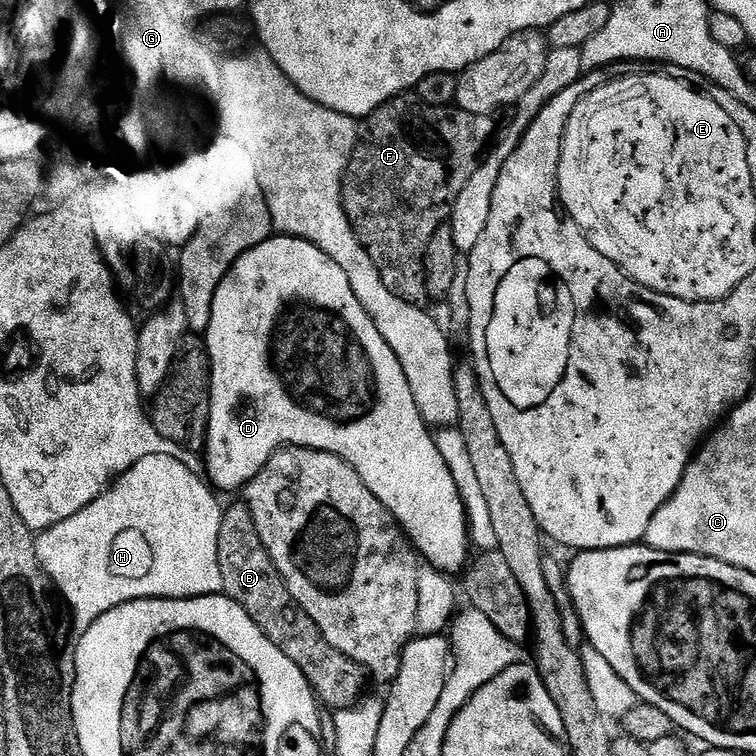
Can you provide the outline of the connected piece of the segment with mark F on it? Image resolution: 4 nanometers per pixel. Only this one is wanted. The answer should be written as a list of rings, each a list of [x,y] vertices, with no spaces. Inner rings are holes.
[[[412,94],[386,101],[381,108],[359,121],[356,145],[344,171],[344,182],[340,185],[340,205],[344,207],[358,242],[366,254],[370,254],[370,262],[374,262],[382,282],[386,282],[386,290],[398,294],[402,302],[410,302],[419,308],[429,303],[424,265],[426,246],[430,246],[434,230],[449,223],[458,194],[462,194],[466,182],[474,178],[474,170],[480,167],[498,128],[494,121],[492,116],[470,114],[455,106],[426,106],[426,102],[417,100]]]

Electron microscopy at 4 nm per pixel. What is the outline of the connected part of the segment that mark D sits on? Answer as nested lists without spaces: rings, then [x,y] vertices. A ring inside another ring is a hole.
[[[273,235],[266,242],[262,242],[257,248],[252,248],[246,254],[242,254],[242,258],[238,258],[238,262],[226,274],[226,278],[218,286],[218,290],[214,294],[214,306],[210,314],[210,326],[206,333],[208,345],[206,351],[210,359],[212,359],[212,405],[210,406],[210,422],[208,423],[208,442],[206,445],[206,457],[208,456],[208,476],[213,489],[224,492],[236,492],[247,488],[248,483],[258,475],[259,472],[266,466],[266,462],[274,453],[280,451],[281,448],[289,446],[294,448],[313,448],[319,452],[329,452],[338,458],[342,458],[351,466],[358,474],[358,478],[362,478],[362,482],[366,482],[366,486],[370,486],[370,494],[374,494],[374,498],[378,498],[378,502],[382,502],[382,506],[386,506],[386,510],[390,510],[390,514],[394,514],[394,518],[400,524],[400,529],[406,533],[409,540],[412,542],[412,547],[416,549],[417,553],[425,561],[440,562],[436,560],[464,560],[469,559],[468,552],[470,553],[470,541],[468,538],[468,519],[466,518],[466,510],[462,498],[458,494],[458,486],[454,486],[454,474],[450,474],[450,466],[446,466],[446,462],[442,459],[442,454],[438,450],[438,446],[434,442],[433,429],[429,427],[427,422],[422,418],[422,414],[418,412],[418,405],[414,402],[414,397],[410,392],[410,385],[406,380],[406,375],[403,373],[403,368],[399,364],[398,358],[395,356],[394,351],[387,345],[385,338],[378,332],[378,326],[374,326],[374,322],[370,318],[370,314],[366,314],[366,310],[362,306],[362,302],[358,302],[358,298],[354,294],[354,290],[350,286],[350,278],[346,278],[346,273],[343,272],[342,266],[338,266],[338,262],[334,262],[322,250],[318,250],[318,246],[314,246],[310,242],[306,242],[298,237],[286,235]]]

